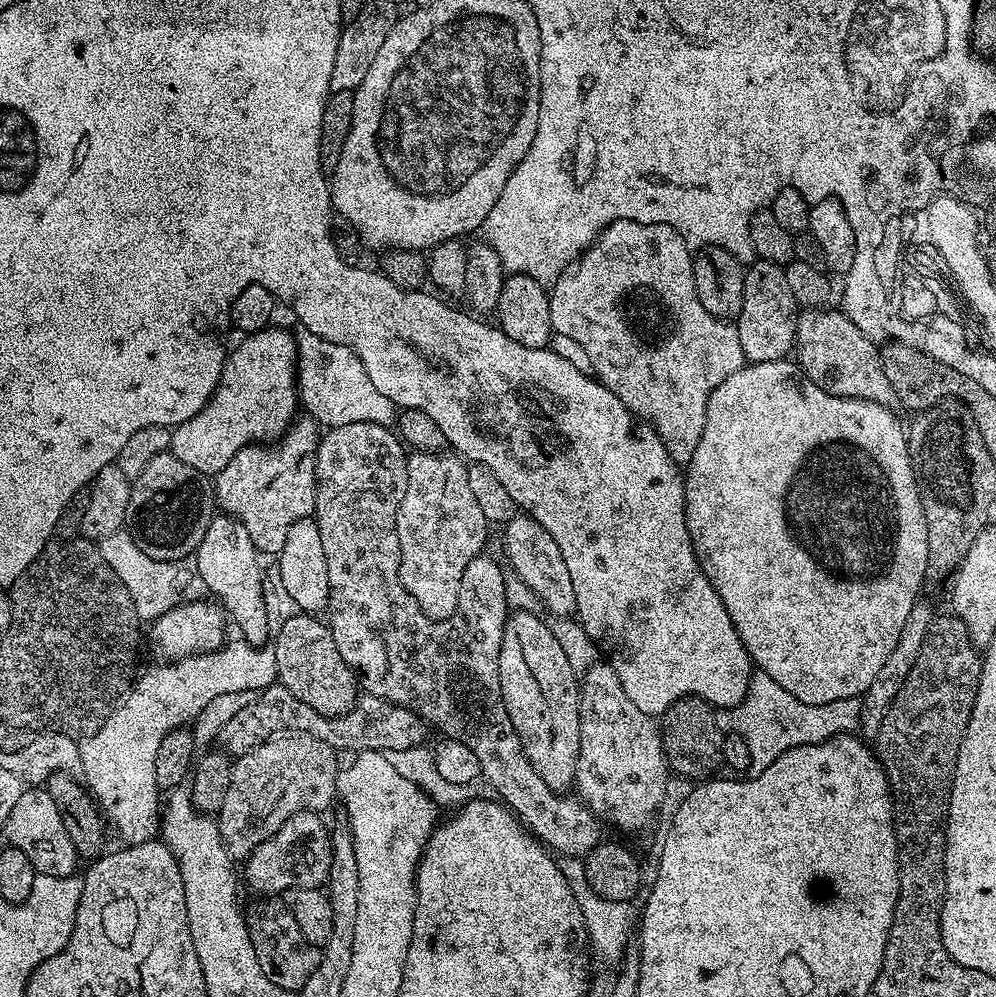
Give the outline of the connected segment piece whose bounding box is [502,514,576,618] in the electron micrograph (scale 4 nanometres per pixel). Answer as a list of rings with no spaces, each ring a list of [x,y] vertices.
[[[518,514],[513,520],[503,525],[504,552],[512,566],[515,579],[521,580],[532,592],[537,601],[540,600],[556,618],[568,618],[576,611],[574,598],[574,582],[570,582],[570,570],[566,570],[566,562],[562,559],[562,550],[550,538],[546,526],[538,523],[533,516]]]

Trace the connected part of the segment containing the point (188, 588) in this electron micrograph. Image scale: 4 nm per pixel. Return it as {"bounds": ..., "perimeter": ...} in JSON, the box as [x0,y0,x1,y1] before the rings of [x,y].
{"bounds":[98,530,206,622],"perimeter":[[[127,530],[102,538],[98,541],[98,547],[110,570],[114,570],[122,586],[126,586],[132,596],[134,610],[141,621],[151,622],[166,614],[166,610],[174,610],[174,606],[205,599],[206,589],[196,569],[195,559],[162,562],[158,558],[150,558],[150,554],[146,554],[136,545]]]}

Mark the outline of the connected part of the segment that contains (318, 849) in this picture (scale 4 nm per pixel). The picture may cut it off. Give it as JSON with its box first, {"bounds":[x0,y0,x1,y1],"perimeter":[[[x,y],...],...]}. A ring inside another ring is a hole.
{"bounds":[242,812,332,898],"perimeter":[[[299,812],[294,814],[278,830],[278,834],[271,836],[266,842],[262,842],[246,858],[248,864],[242,868],[242,876],[248,879],[248,884],[264,898],[272,898],[282,894],[288,888],[315,888],[323,885],[328,878],[330,862],[332,861],[332,837],[329,825],[324,825],[323,815],[315,812]]]}

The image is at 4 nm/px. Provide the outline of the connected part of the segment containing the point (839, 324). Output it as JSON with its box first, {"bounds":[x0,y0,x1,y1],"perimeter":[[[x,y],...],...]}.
{"bounds":[794,306,897,406],"perimeter":[[[832,306],[805,307],[797,315],[794,360],[806,376],[830,394],[885,406],[897,403],[894,386],[890,386],[882,371],[877,341],[862,334],[843,310],[835,312]]]}

